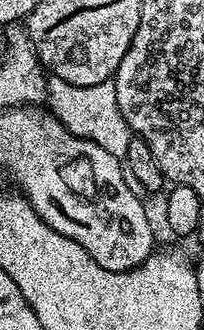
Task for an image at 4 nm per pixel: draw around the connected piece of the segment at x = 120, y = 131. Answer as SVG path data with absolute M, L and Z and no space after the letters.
M51 79L45 90L48 100L50 96L49 111L72 134L96 142L96 146L108 150L108 154L119 158L125 157L132 133L118 109L113 83L98 83L69 84L66 80Z

